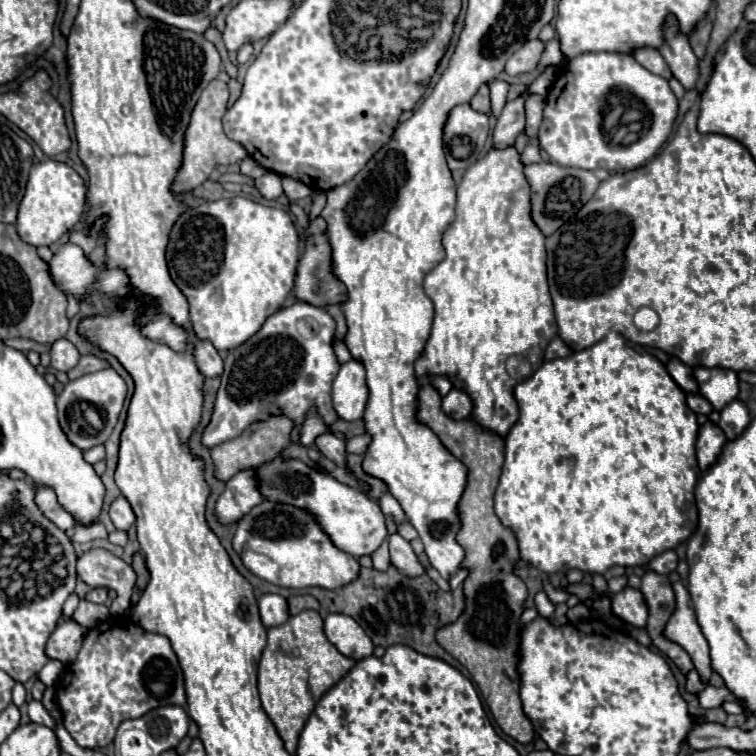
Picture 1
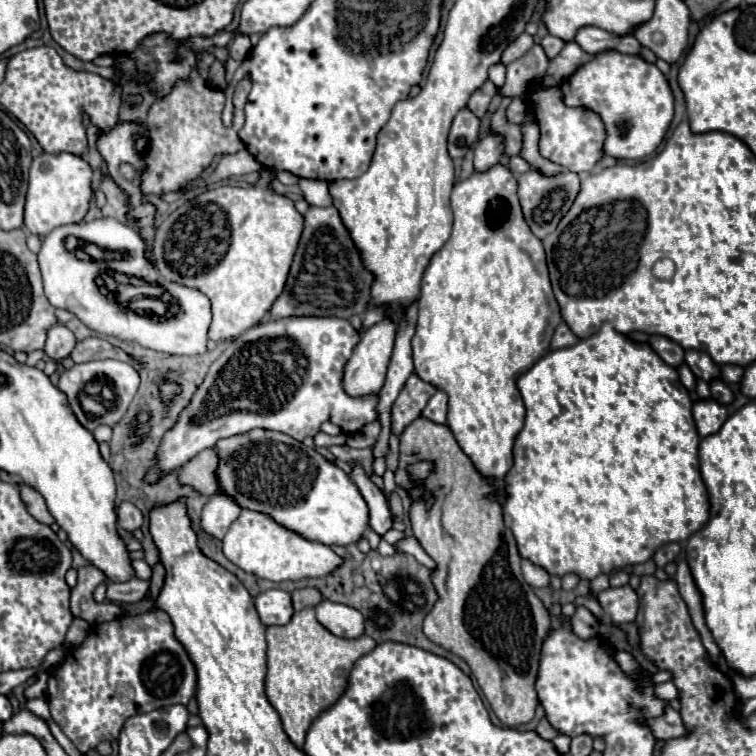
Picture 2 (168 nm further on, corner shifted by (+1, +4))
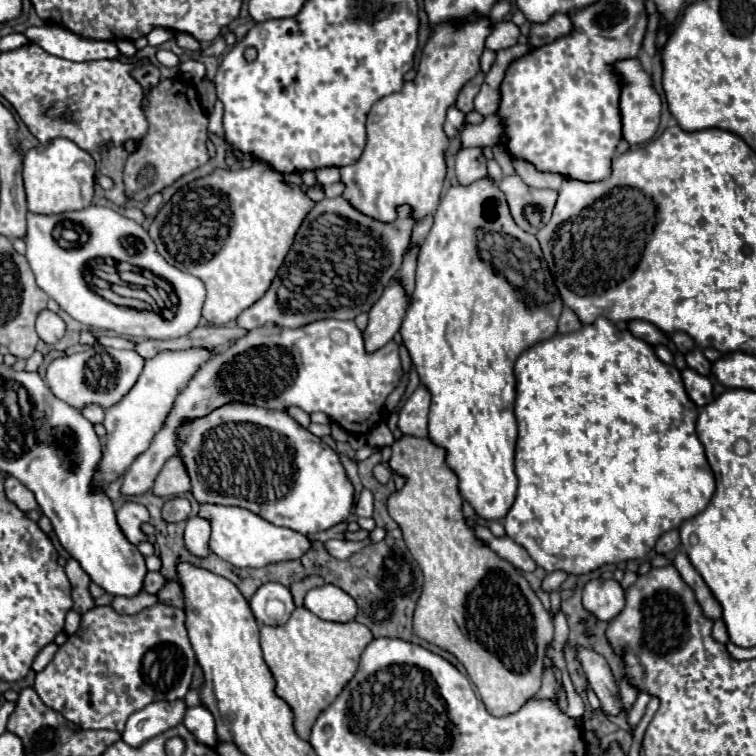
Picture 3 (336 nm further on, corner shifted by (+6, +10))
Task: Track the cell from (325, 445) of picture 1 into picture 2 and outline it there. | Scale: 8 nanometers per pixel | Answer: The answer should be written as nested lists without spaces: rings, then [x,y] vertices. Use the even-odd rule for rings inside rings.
[[[351,464],[353,472],[351,472],[351,478],[355,480],[357,488],[361,490],[367,506],[369,506],[369,526],[379,534],[383,536],[389,528],[391,528],[391,510],[387,506],[387,498],[385,494],[369,480],[369,476],[357,466],[357,464]]]

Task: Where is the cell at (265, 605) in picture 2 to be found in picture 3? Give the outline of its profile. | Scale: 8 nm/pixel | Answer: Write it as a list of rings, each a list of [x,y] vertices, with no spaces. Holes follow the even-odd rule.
[[[268,582],[256,590],[256,594],[250,600],[250,608],[252,608],[258,624],[284,624],[284,618],[288,618],[294,610],[294,602],[292,602],[292,594],[286,586],[282,586],[278,582]],[[270,600],[278,600],[284,604],[284,614],[278,620],[270,618],[266,612],[266,604]]]

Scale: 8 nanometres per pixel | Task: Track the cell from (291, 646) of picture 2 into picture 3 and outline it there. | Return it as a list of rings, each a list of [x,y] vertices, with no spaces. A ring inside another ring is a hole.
[[[306,606],[294,608],[290,620],[282,626],[260,628],[260,644],[264,660],[276,680],[276,696],[294,712],[294,730],[302,740],[308,740],[318,714],[328,708],[352,680],[360,654],[370,640],[372,632],[364,624],[326,622],[312,614]]]

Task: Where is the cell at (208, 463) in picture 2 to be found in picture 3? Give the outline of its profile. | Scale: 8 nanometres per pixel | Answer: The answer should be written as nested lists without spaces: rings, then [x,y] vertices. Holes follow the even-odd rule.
[[[174,456],[164,464],[162,472],[158,474],[158,478],[152,486],[152,492],[156,496],[182,494],[182,492],[190,492],[190,490],[192,490],[192,484],[190,484],[188,472],[184,470],[184,462],[180,456]]]

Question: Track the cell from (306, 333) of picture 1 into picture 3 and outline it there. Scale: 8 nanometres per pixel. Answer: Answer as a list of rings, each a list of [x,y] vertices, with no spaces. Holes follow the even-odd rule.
[[[326,318],[324,322],[310,322],[296,330],[284,330],[282,326],[260,326],[250,330],[228,350],[204,362],[188,386],[180,390],[152,446],[148,446],[148,450],[126,470],[122,492],[128,496],[148,492],[164,462],[178,454],[180,440],[176,430],[184,426],[184,422],[204,418],[204,414],[232,402],[254,404],[266,410],[288,410],[290,406],[298,406],[308,414],[324,412],[346,432],[364,436],[380,422],[380,412],[392,392],[392,382],[394,388],[398,388],[402,374],[398,344],[392,340],[378,352],[366,354],[362,332],[352,320]]]

